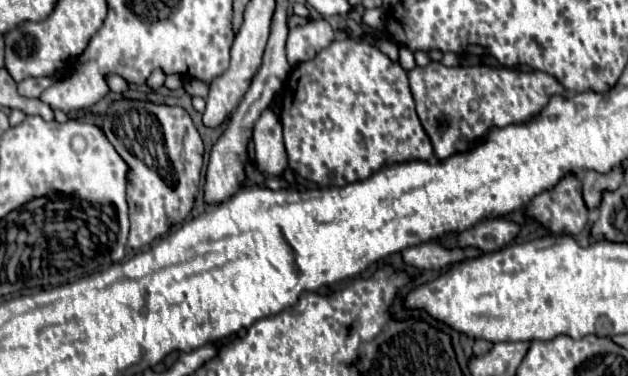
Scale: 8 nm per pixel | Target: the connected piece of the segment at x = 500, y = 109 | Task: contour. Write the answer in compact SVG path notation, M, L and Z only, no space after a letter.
M429 63L427 67L415 67L407 71L409 85L417 103L417 115L421 119L423 129L427 131L433 151L437 159L447 159L453 155L453 151L465 151L477 135L485 135L489 127L505 127L509 123L523 123L549 99L549 95L557 95L557 91L565 91L557 79L553 79L547 73L541 71L517 71L517 69L507 69L507 67L487 67L487 65L477 65L477 67L445 67L443 63Z

